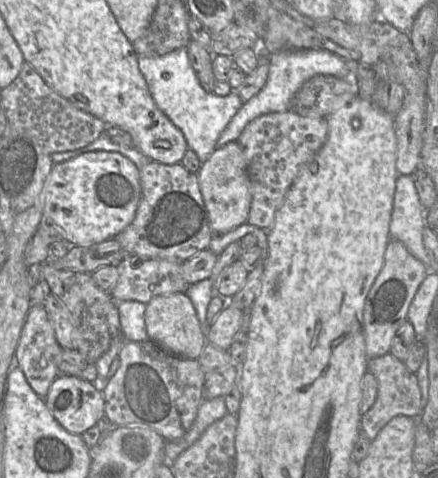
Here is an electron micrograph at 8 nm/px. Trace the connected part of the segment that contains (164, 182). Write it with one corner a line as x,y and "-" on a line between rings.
151,161
140,168
141,198
134,220
114,238
129,256
142,260
164,259
183,263
204,249
213,237
207,209
200,191
197,173
187,171
181,163
167,165

